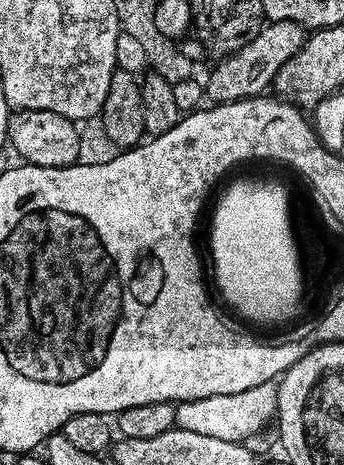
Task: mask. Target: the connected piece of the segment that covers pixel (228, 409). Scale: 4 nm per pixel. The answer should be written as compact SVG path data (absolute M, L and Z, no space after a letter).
M263 382L263 386L251 386L239 394L215 394L211 398L183 400L177 404L176 427L195 430L195 434L207 434L211 438L240 440L268 429L277 415L277 384Z

